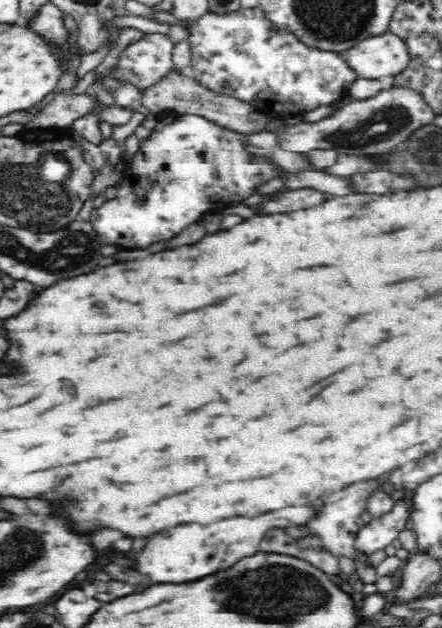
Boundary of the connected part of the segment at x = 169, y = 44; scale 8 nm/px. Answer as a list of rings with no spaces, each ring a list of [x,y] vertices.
[[[162,33],[144,34],[144,36],[126,46],[119,62],[110,72],[123,83],[131,83],[138,90],[146,90],[168,72],[175,71],[172,56],[174,42]]]

